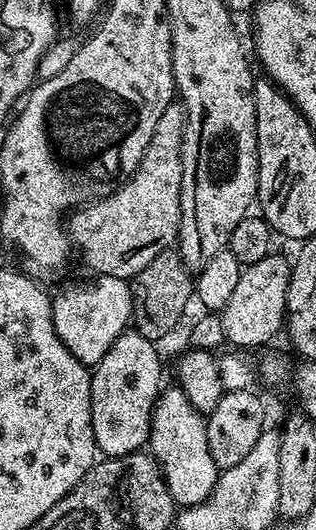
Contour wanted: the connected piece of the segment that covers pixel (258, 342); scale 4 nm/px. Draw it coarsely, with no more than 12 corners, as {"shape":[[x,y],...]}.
{"shape":[[290,259],[244,267],[220,311],[230,347],[261,346],[287,322]]}

